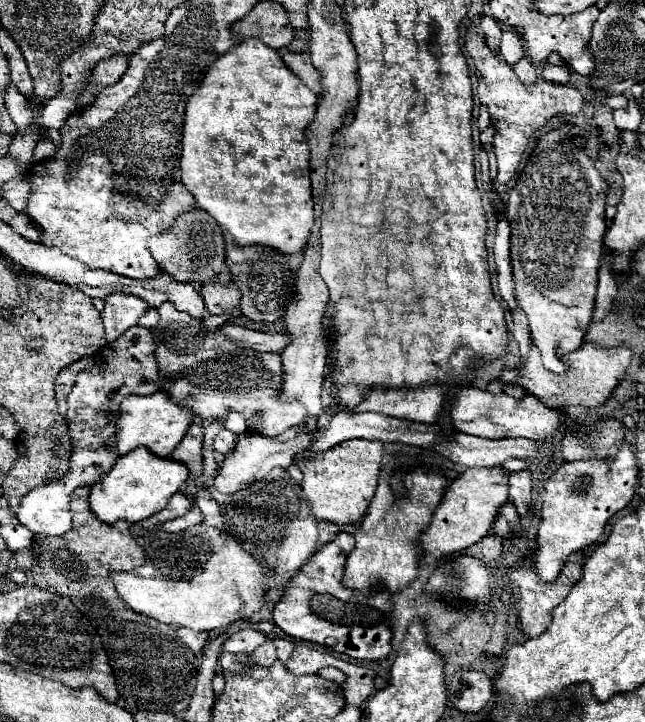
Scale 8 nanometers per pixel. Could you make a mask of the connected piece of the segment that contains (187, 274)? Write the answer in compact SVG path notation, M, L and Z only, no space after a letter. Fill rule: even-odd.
M194 208L192 212L182 214L166 234L158 234L150 238L148 248L156 262L162 266L162 272L172 274L178 278L178 282L206 282L206 280L218 280L218 282L230 282L232 274L224 262L224 236L216 220L206 214L200 208Z

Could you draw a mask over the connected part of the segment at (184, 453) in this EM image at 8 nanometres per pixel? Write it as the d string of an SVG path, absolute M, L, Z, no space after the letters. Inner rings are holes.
M190 424L184 440L176 446L176 450L168 456L190 470L190 478L198 478L202 474L202 438L204 430L200 424Z

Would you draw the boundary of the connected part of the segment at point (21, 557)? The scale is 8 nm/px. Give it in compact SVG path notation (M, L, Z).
M25 548L24 550L14 553L14 558L18 568L23 570L30 569L32 567L33 556L32 548Z

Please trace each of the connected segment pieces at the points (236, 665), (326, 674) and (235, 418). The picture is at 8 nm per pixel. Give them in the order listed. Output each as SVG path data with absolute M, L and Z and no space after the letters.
M222 652L218 660L220 660L220 666L222 666L224 670L230 670L230 672L234 672L234 670L236 670L238 674L242 674L242 672L246 670L246 664L240 664L240 662L238 662L238 658L236 658L234 654Z
M332 667L322 668L319 670L318 674L322 676L322 678L333 681L338 685L341 685L346 679L346 676L342 671Z
M230 411L228 413L224 426L226 429L231 430L234 433L244 433L247 428L244 417L236 411Z

